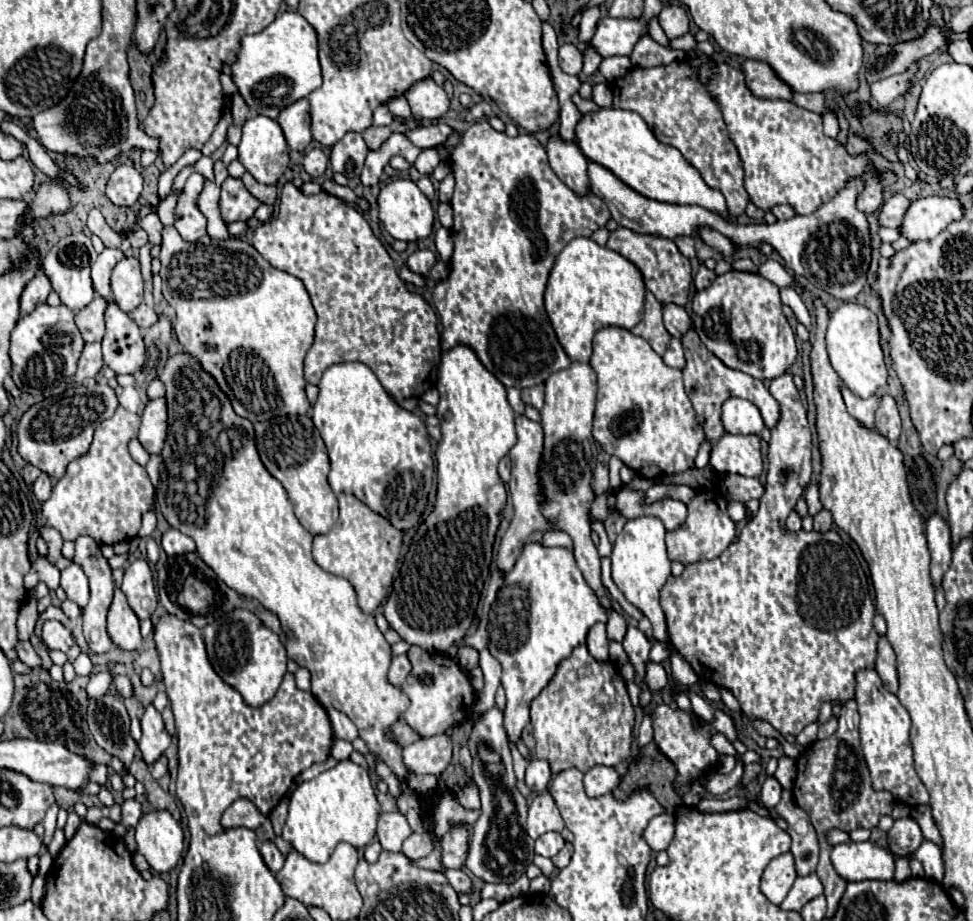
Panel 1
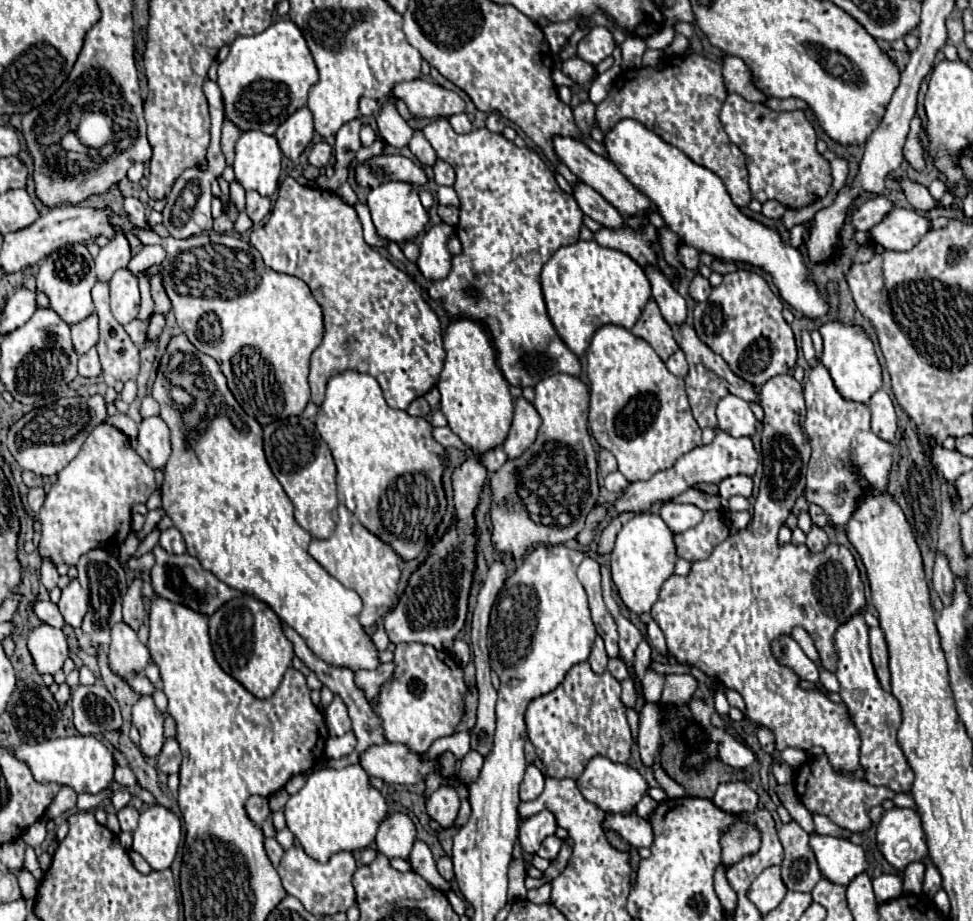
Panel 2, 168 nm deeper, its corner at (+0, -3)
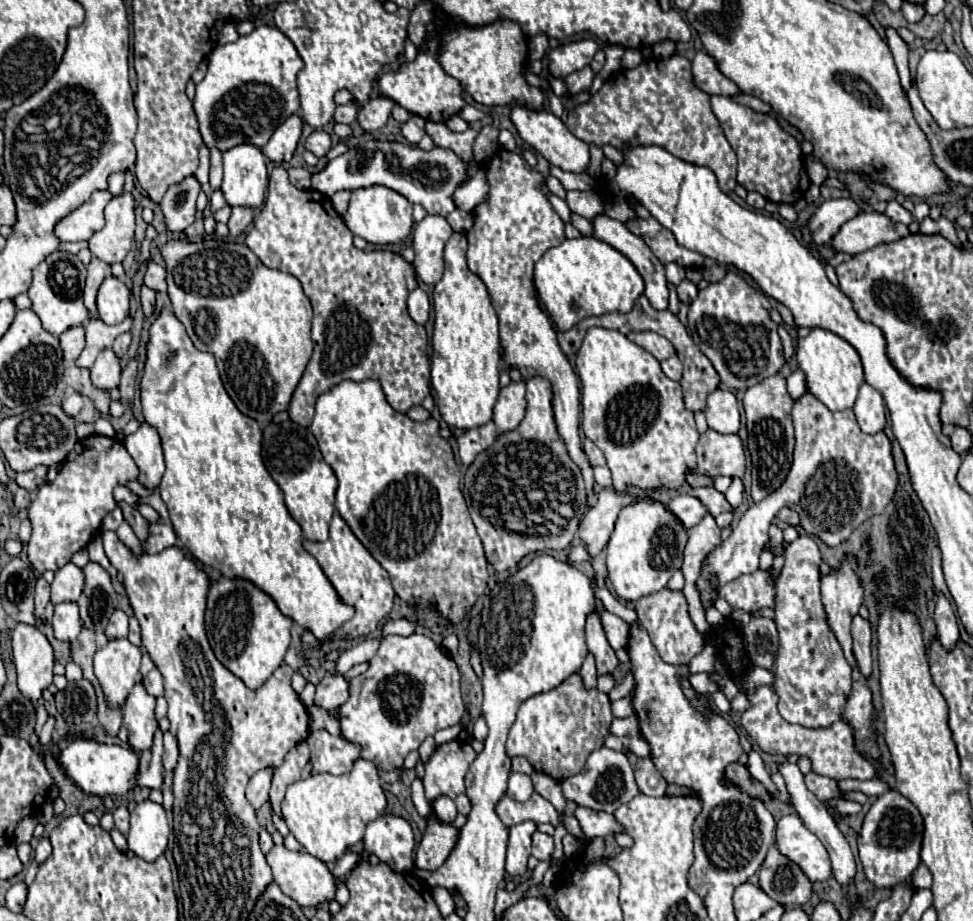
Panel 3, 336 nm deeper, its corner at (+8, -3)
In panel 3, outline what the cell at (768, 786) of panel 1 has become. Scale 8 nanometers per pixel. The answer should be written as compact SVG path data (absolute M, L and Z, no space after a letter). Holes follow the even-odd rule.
M797 814L783 816L777 822L777 846L807 874L811 882L825 882L833 876L829 854L811 830L807 830Z

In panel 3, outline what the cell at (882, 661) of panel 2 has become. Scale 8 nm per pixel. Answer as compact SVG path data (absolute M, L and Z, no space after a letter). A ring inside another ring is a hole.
M861 616L853 618L851 624L851 634L853 634L853 654L859 664L859 670L865 678L871 676L873 672L873 658L871 658L871 626L867 620Z

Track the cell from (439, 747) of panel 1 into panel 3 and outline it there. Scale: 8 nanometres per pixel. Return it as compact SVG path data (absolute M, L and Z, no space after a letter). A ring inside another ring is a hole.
M315 730L309 734L307 744L311 748L313 774L329 772L329 774L347 774L351 766L361 758L363 748L347 742L345 738L335 738L327 730Z

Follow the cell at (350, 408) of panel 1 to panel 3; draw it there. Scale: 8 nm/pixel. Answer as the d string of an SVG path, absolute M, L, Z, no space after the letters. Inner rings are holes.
M343 380L319 396L315 418L309 428L317 438L323 460L333 468L339 480L335 500L337 512L361 544L389 572L397 596L405 602L437 600L441 614L449 622L459 622L485 590L487 560L481 538L475 532L465 498L459 490L459 466L453 458L451 446L439 436L439 424L433 418L427 422L415 422L393 410L377 380Z

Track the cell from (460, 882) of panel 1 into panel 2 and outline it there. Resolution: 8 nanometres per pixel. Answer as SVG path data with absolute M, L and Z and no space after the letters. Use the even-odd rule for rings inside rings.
M441 856L437 860L437 870L445 880L449 880L449 882L453 880L453 870L451 870L451 858L449 856Z

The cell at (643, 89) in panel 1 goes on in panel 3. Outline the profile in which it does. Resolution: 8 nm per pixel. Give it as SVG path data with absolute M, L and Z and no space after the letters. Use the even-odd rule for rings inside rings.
M685 56L647 58L633 70L617 72L587 104L571 110L565 124L579 140L597 146L663 146L685 162L711 168L725 194L737 186L737 156L711 112L709 96L695 86L691 62Z

